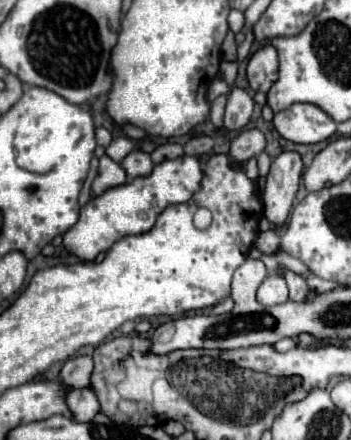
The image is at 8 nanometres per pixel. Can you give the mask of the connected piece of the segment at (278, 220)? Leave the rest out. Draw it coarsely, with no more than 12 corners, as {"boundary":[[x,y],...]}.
{"boundary":[[299,152],[273,158],[265,218],[285,222],[303,172]]}

